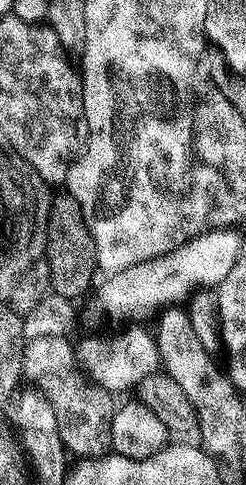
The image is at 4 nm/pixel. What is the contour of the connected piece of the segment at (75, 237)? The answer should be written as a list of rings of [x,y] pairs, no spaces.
[[[61,193],[48,204],[48,229],[46,232],[46,258],[50,269],[51,290],[73,301],[88,291],[92,278],[98,275],[96,246],[90,229],[84,223],[82,209],[71,195]]]

